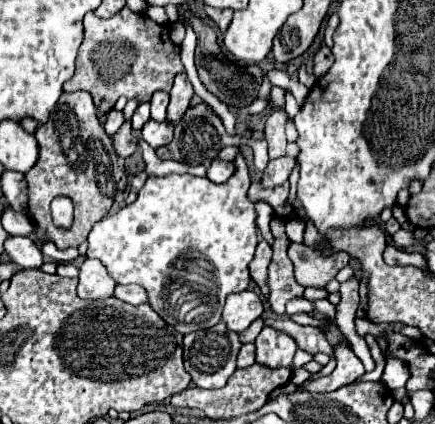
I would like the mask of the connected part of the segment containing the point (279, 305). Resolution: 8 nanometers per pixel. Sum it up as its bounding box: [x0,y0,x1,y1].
[269,217,303,315]

